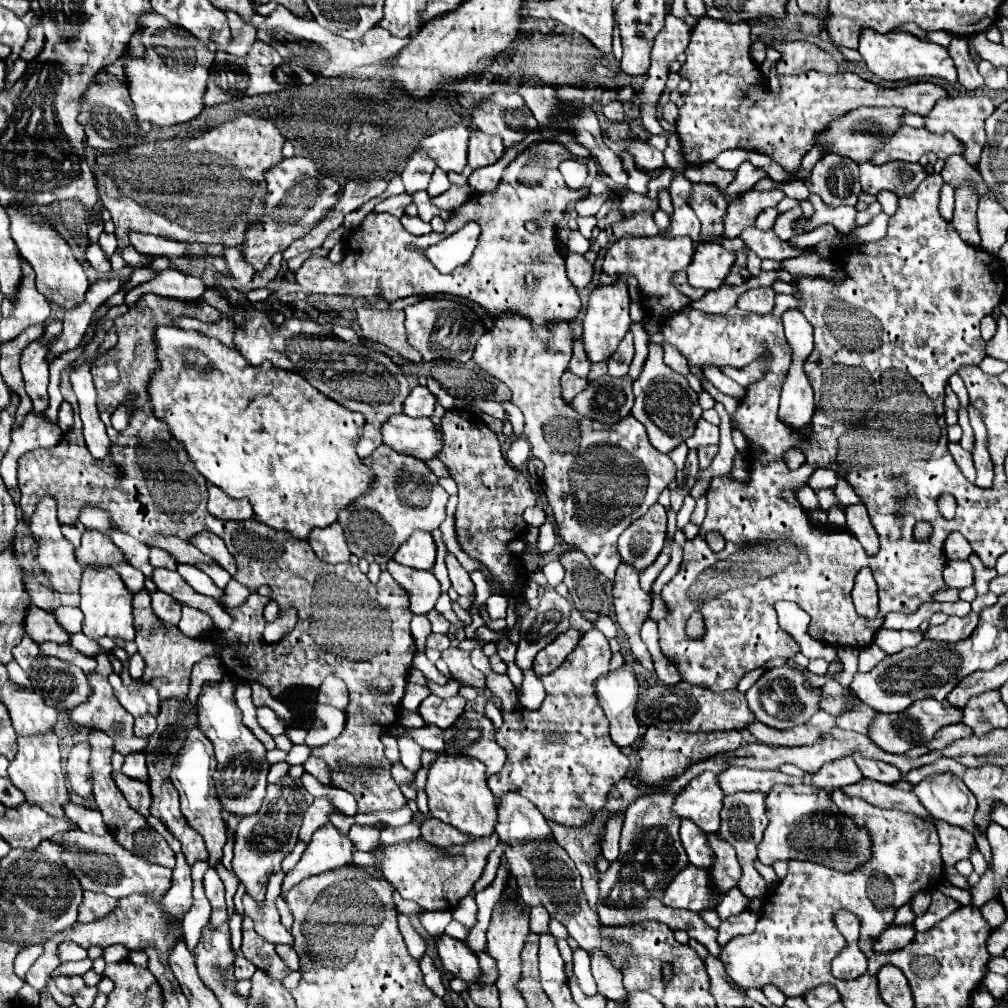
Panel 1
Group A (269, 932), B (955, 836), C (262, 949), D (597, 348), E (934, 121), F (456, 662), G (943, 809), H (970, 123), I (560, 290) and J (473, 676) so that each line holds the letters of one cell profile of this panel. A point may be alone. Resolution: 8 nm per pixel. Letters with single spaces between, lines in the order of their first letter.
A
B
C
D
E H
F J
G
I

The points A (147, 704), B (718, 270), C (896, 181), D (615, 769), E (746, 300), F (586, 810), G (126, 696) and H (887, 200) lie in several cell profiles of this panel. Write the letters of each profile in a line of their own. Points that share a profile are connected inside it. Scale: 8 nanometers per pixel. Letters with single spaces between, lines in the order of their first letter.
A G
B
C
D F
E
H

